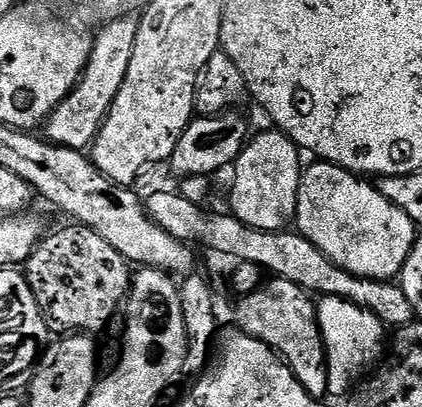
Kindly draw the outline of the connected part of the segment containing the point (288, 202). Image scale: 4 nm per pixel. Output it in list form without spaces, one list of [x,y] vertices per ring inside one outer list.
[[[278,129],[263,131],[260,135],[252,134],[243,152],[235,158],[233,172],[235,171],[235,180],[231,183],[231,208],[230,214],[239,219],[247,226],[261,231],[282,232],[295,217],[297,209],[297,193],[299,192],[299,177],[301,166],[299,167],[300,148],[289,136]]]

